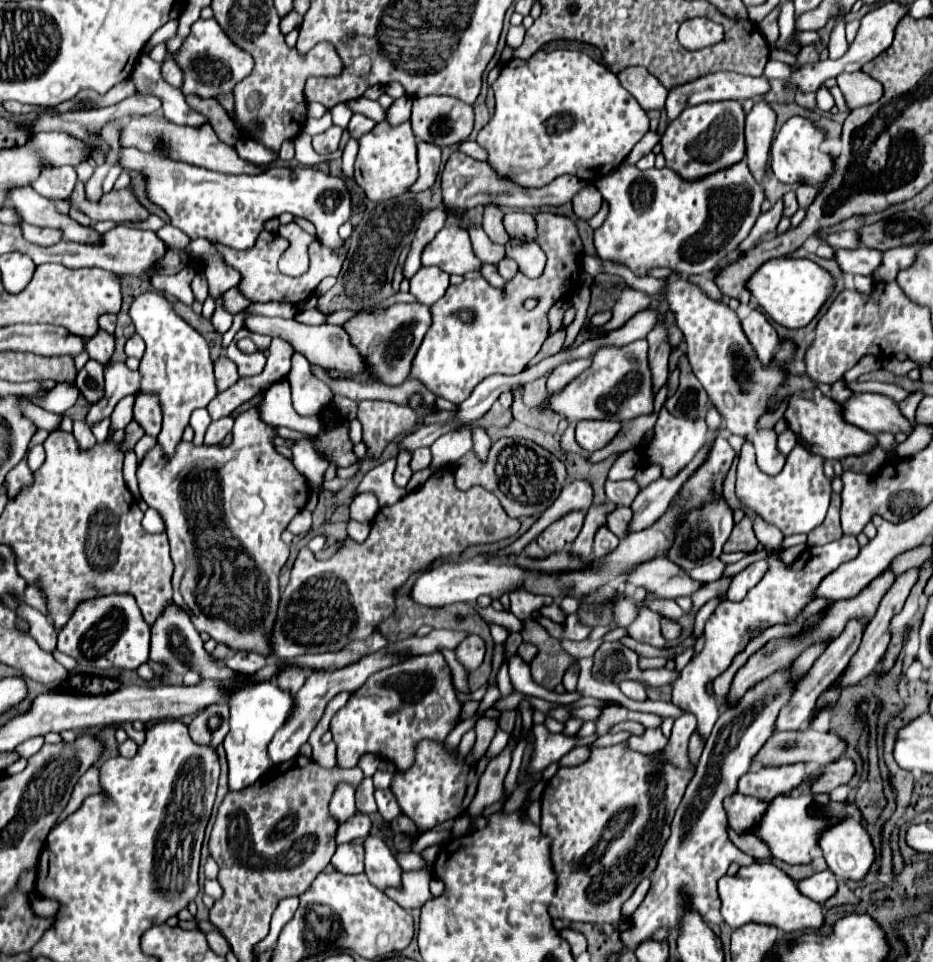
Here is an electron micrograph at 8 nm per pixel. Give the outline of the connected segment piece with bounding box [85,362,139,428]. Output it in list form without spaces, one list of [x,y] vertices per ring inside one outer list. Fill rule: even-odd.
[[[109,362],[105,366],[105,394],[91,406],[91,412],[85,416],[85,424],[91,428],[103,418],[109,418],[115,404],[135,392],[139,392],[139,374],[131,372],[123,362]]]

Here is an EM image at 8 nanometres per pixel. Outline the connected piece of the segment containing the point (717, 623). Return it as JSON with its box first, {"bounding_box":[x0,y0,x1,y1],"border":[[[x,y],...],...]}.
{"bounding_box":[671,516,859,740],"border":[[[759,516],[755,518],[753,528],[755,528],[757,540],[767,550],[767,562],[769,562],[767,574],[761,578],[761,582],[755,588],[751,588],[747,592],[747,596],[741,602],[727,600],[717,606],[717,610],[709,616],[709,620],[705,624],[703,650],[693,654],[691,662],[681,670],[681,676],[673,682],[673,700],[671,702],[677,704],[679,708],[683,708],[685,712],[691,712],[697,716],[697,732],[703,740],[709,738],[709,734],[719,718],[717,702],[713,698],[709,698],[709,694],[705,692],[705,684],[729,668],[735,654],[739,654],[745,648],[745,644],[755,636],[755,630],[765,630],[773,624],[785,624],[787,620],[797,616],[797,612],[811,600],[811,592],[815,590],[817,582],[821,582],[821,578],[825,578],[825,574],[833,572],[839,564],[853,560],[859,552],[857,538],[843,536],[841,540],[835,540],[825,546],[807,546],[805,552],[801,554],[801,558],[787,564],[779,558],[783,534],[775,526],[769,526],[767,522],[763,522]]]}

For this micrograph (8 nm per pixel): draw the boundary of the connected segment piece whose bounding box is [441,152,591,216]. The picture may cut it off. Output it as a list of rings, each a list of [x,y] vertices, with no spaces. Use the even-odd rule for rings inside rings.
[[[451,154],[443,172],[441,172],[441,190],[443,190],[443,206],[449,212],[457,212],[457,214],[467,214],[467,210],[471,210],[477,204],[487,204],[487,202],[495,202],[503,208],[519,208],[519,210],[529,210],[535,212],[543,206],[563,206],[569,200],[573,200],[573,196],[577,192],[581,192],[585,186],[591,186],[583,180],[579,180],[577,176],[565,174],[555,178],[549,186],[545,188],[519,188],[513,186],[509,180],[499,180],[497,174],[493,174],[493,170],[489,168],[487,162],[479,162],[471,156],[465,154]]]

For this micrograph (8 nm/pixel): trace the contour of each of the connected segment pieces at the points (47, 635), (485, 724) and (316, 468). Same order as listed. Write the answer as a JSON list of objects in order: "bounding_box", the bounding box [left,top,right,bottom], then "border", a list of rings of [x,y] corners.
[{"bounding_box":[17,602,57,652],"border":[[[21,602],[17,614],[29,622],[29,634],[35,638],[35,642],[45,652],[57,650],[57,630],[53,628],[53,624],[41,612],[37,612],[37,610],[33,610],[33,608],[29,608]]]},{"bounding_box":[469,716,497,758],"border":[[[491,716],[479,718],[477,720],[477,742],[469,754],[477,754],[481,758],[491,742],[491,738],[495,736],[495,732],[497,732],[497,718],[491,718]]]},{"bounding_box":[293,440,329,512],"border":[[[301,440],[293,446],[293,464],[315,484],[315,488],[309,494],[309,506],[307,506],[312,512],[317,506],[319,494],[323,492],[325,470],[329,468],[329,464],[319,464],[319,456],[315,456],[315,450],[309,440]]]}]

